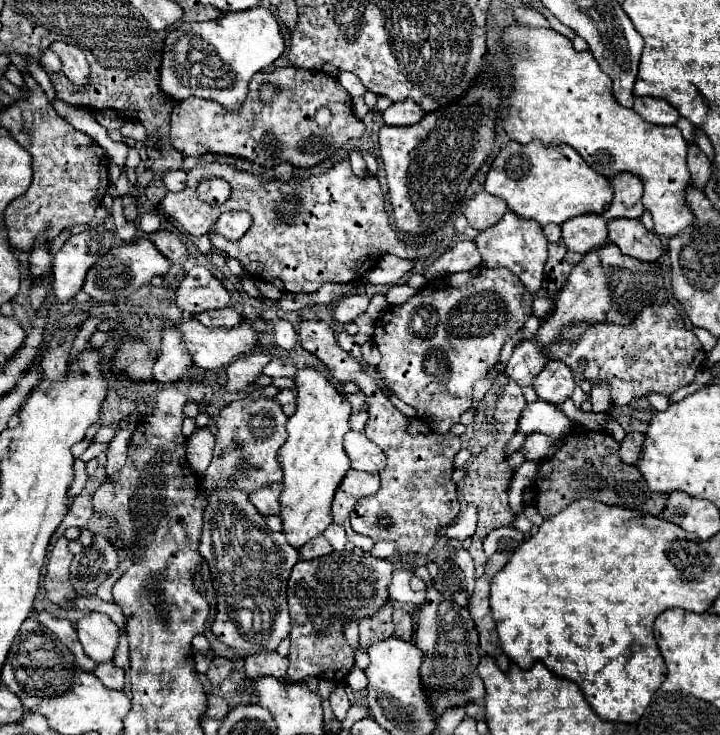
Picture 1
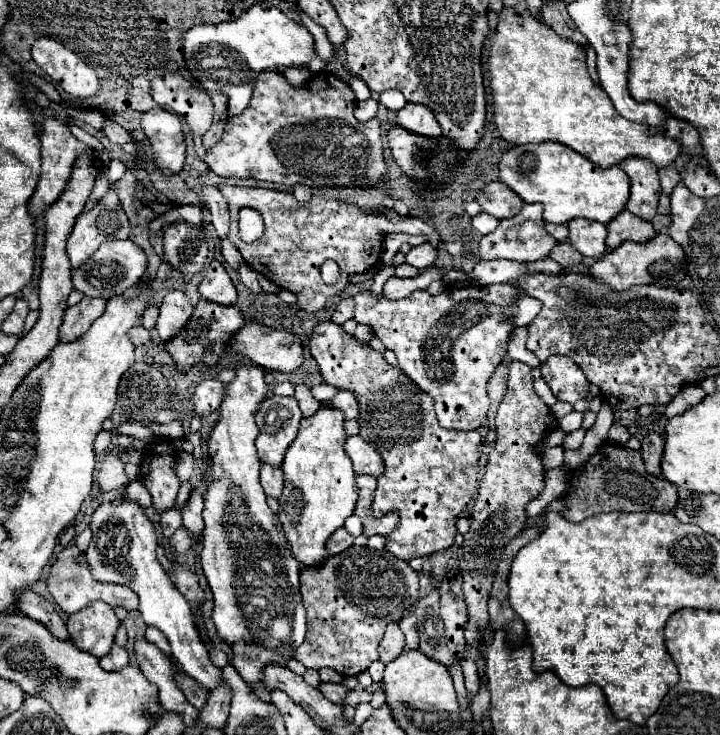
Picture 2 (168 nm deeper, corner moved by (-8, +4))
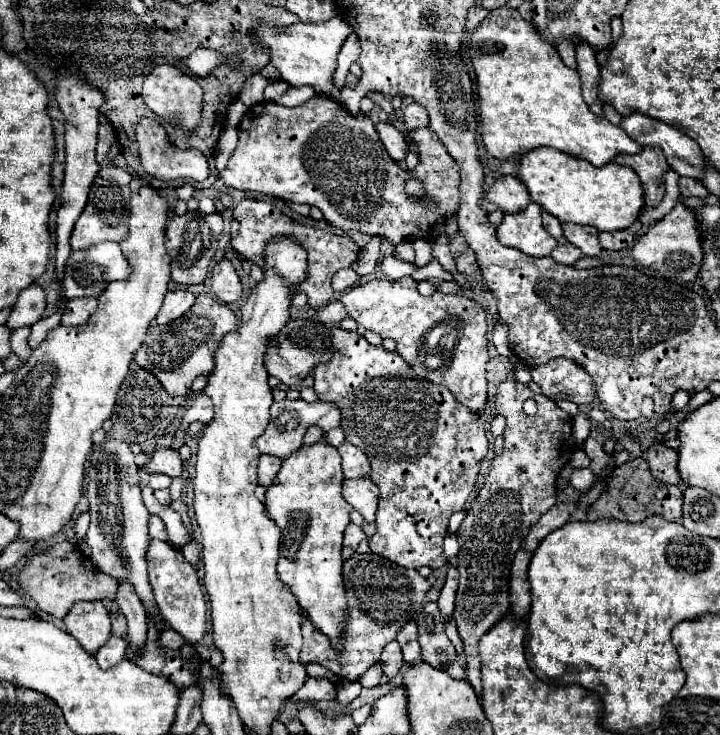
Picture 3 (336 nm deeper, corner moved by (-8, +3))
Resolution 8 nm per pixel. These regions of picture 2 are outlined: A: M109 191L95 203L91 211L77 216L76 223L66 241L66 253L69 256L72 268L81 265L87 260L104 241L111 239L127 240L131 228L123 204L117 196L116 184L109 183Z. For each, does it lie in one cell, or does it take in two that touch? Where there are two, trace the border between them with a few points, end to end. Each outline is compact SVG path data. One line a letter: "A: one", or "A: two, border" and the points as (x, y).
A: one

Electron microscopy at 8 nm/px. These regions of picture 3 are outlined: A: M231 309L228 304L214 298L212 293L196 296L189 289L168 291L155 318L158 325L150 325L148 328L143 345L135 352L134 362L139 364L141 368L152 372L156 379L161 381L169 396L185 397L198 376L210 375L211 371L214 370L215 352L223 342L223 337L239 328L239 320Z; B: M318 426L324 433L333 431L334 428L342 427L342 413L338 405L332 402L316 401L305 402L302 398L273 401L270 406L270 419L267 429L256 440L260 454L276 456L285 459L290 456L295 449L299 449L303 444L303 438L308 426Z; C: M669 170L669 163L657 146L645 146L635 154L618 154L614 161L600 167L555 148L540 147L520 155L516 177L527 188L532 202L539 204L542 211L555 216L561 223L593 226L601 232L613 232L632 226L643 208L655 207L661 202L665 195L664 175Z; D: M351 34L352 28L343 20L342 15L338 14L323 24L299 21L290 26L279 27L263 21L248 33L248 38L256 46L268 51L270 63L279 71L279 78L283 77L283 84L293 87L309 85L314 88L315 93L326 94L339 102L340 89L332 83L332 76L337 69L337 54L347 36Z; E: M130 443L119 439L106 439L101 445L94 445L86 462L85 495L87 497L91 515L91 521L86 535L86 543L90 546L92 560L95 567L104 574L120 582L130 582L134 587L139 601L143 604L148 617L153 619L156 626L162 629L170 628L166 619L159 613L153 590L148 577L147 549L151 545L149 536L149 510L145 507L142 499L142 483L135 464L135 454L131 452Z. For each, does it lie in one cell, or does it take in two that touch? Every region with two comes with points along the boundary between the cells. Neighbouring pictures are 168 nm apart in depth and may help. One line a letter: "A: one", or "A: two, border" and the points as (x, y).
A: two, border (196, 296), (194, 302), (179, 317), (169, 323), (158, 325)
B: one
C: two, border (614, 160), (616, 163), (626, 165), (634, 171), (640, 182), (643, 207)
D: one
E: one

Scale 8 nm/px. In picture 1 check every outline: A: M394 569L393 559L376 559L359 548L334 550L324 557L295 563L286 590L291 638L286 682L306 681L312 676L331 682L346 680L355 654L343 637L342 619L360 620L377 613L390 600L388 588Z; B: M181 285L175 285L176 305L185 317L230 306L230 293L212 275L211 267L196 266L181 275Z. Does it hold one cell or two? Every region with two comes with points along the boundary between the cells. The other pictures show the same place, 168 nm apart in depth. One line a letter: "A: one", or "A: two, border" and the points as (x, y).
A: one
B: one

